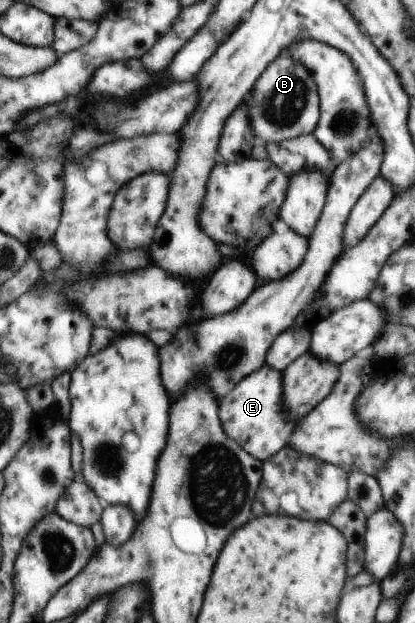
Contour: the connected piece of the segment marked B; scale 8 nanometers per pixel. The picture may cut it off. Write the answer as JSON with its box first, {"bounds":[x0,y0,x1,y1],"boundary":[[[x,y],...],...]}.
{"bounds":[247,55,320,142],"boundary":[[[281,55],[273,60],[253,84],[247,101],[248,118],[257,139],[280,142],[313,134],[320,116],[319,94],[308,69],[290,57]]]}

